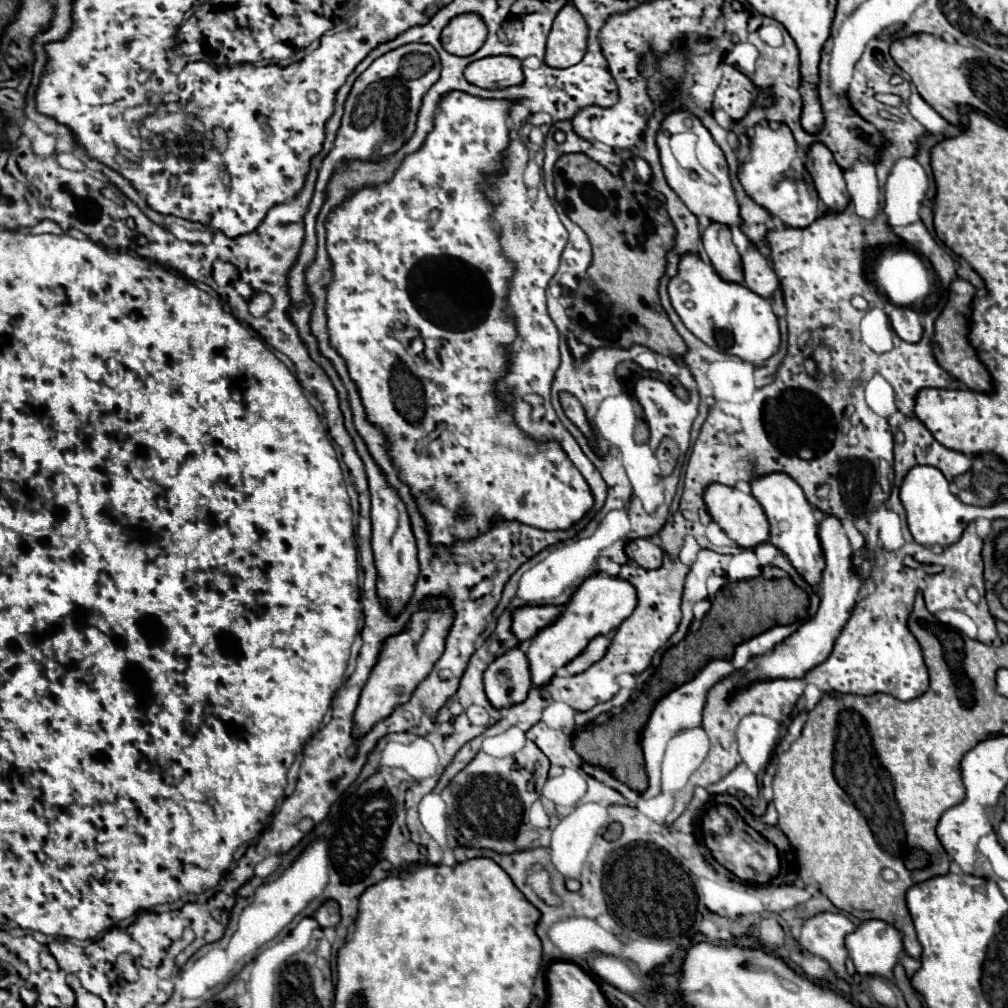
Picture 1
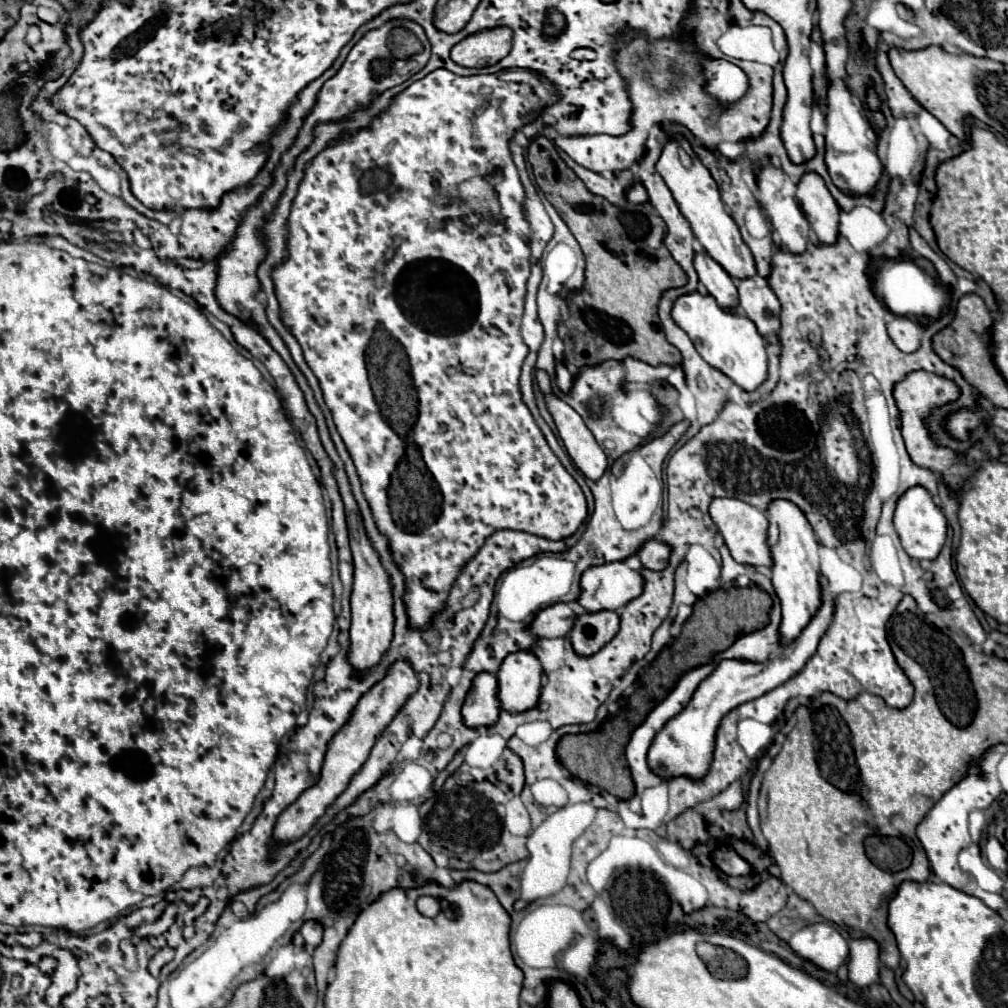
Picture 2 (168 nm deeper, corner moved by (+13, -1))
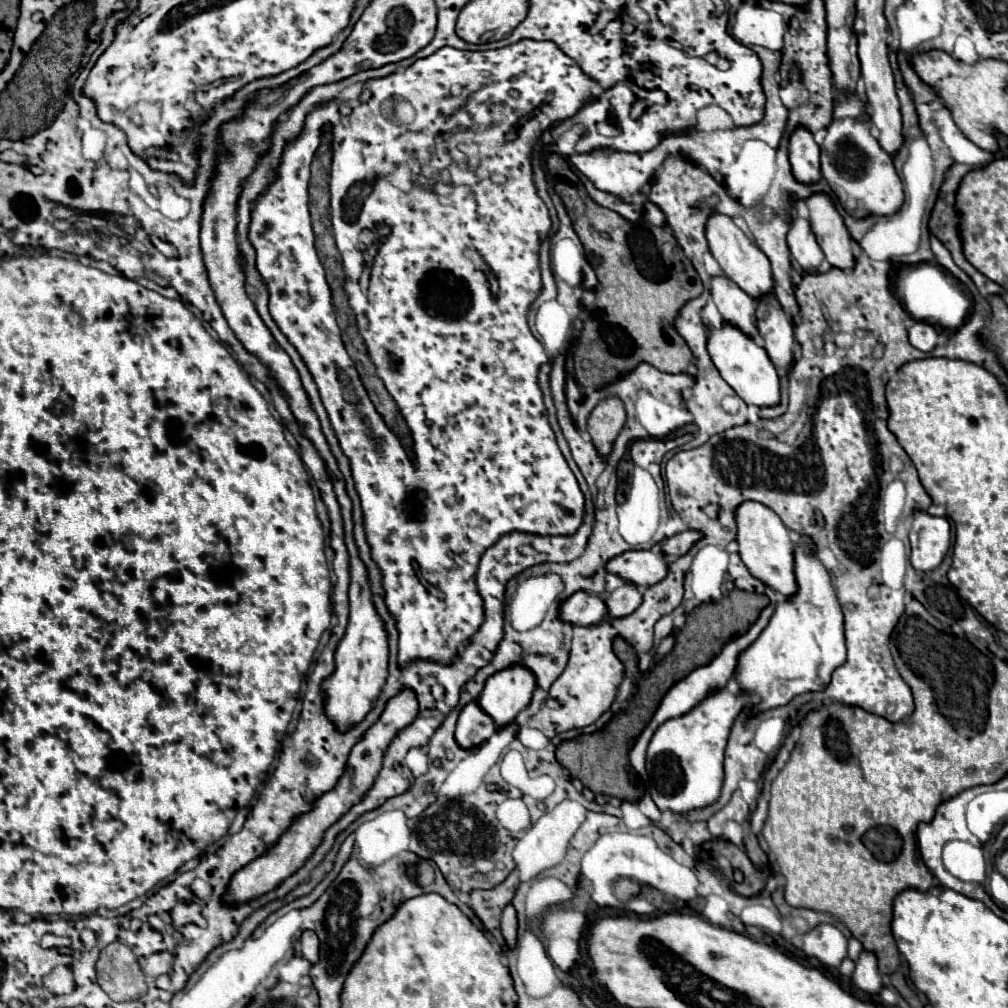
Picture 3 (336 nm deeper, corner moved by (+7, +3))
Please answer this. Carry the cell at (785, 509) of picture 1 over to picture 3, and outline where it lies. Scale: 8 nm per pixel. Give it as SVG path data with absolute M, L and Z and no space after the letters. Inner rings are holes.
M801 537L801 541L795 545L793 557L795 557L797 593L791 595L791 597L785 597L783 601L777 603L775 615L771 617L765 631L759 635L759 639L747 651L741 653L737 675L735 675L741 689L745 689L753 695L753 705L755 705L753 711L755 713L785 705L795 695L801 695L805 691L821 691L821 687L825 687L825 683L829 683L833 669L843 665L845 659L847 659L841 605L837 601L837 595L835 595L833 577L819 559L815 539L813 537Z

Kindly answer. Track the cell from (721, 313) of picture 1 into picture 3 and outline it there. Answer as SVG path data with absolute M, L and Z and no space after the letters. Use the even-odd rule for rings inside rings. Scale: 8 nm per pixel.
M723 323L719 329L709 325L707 351L719 369L721 377L737 391L737 395L745 403L753 403L757 407L767 407L777 403L779 399L779 375L777 367L771 363L767 351L757 343L755 337L743 333L739 327L731 323Z

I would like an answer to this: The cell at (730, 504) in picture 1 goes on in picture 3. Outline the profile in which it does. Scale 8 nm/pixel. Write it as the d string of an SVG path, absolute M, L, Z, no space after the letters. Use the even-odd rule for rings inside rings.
M745 501L735 511L735 523L739 555L749 573L767 583L769 587L773 587L775 591L781 591L785 597L793 595L797 591L793 575L793 541L783 521L769 507L757 501Z

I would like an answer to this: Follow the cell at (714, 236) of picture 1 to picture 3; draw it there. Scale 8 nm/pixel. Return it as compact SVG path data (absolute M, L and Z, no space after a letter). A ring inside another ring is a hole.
M725 275L711 277L711 297L727 323L741 327L747 335L757 337L755 301L737 283Z

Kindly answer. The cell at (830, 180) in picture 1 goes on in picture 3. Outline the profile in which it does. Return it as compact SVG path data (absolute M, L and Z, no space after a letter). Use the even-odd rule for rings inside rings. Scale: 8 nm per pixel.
M813 193L807 199L809 207L809 221L811 229L817 237L819 247L825 253L825 259L833 267L849 269L853 267L853 245L851 245L851 235L843 223L843 217L835 209L833 199L827 193Z

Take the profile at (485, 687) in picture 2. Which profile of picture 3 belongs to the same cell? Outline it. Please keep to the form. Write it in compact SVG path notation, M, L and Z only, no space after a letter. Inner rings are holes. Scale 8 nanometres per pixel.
M471 701L463 707L463 711L459 715L455 735L457 735L457 743L461 743L461 747L469 749L473 745L487 741L495 731L497 731L497 725L493 723L493 719L489 719L489 715L485 715L485 711L481 711L477 701Z

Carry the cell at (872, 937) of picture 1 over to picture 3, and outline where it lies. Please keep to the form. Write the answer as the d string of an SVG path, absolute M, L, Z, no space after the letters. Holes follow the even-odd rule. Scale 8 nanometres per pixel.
M873 951L861 953L851 977L853 977L853 983L867 993L877 993L881 989L881 975L877 967L877 957Z

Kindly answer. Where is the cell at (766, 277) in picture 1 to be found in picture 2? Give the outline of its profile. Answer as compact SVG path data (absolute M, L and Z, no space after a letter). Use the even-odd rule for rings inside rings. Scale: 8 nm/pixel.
M741 279L735 285L739 289L739 307L755 323L759 335L777 335L781 327L781 305L771 287L759 287L753 279Z

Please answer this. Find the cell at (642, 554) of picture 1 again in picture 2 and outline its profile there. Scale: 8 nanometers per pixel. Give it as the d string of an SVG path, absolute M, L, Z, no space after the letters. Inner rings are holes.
M651 539L639 549L637 555L641 557L643 567L653 569L653 571L661 571L669 563L669 553L671 553L671 547L667 543L661 543L659 539Z

